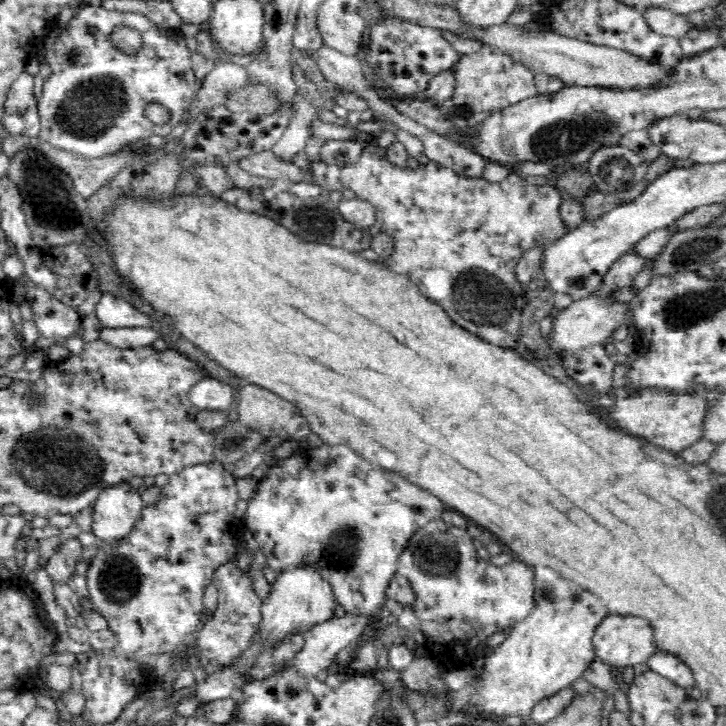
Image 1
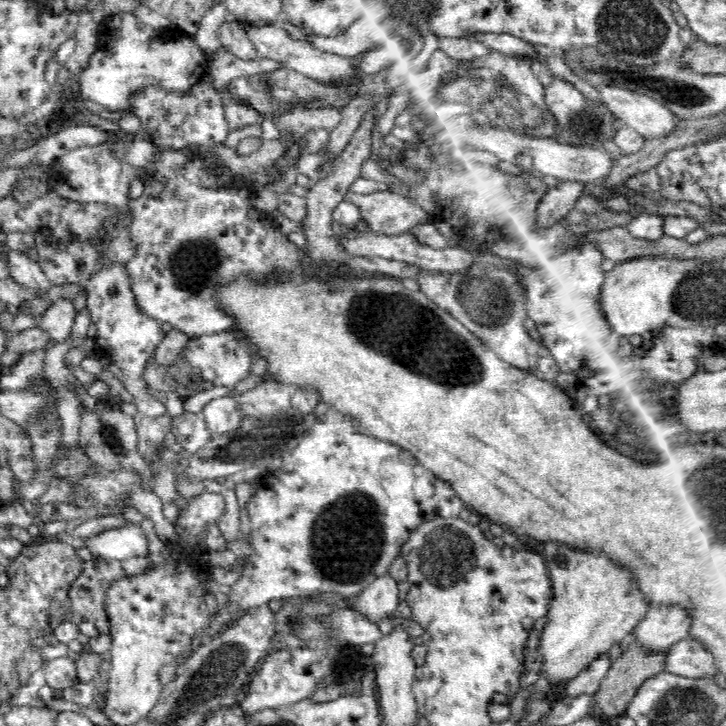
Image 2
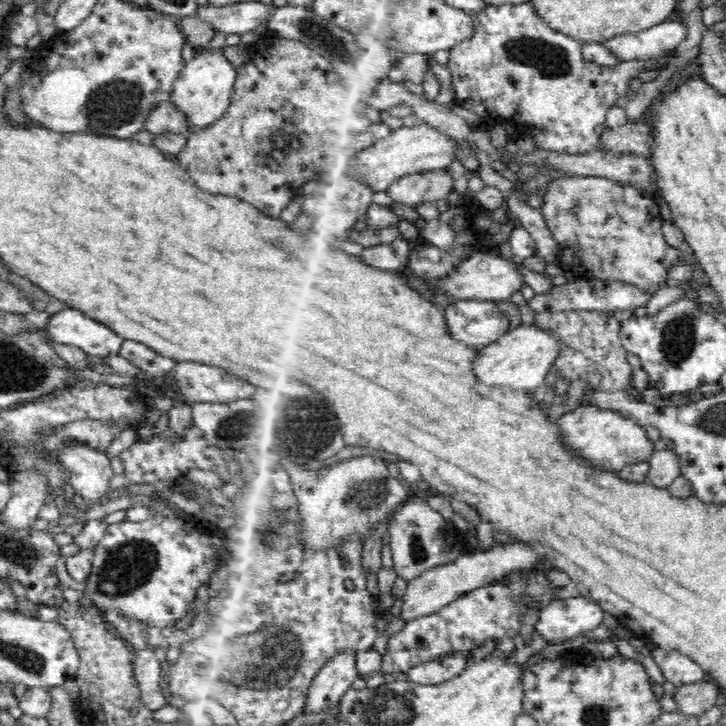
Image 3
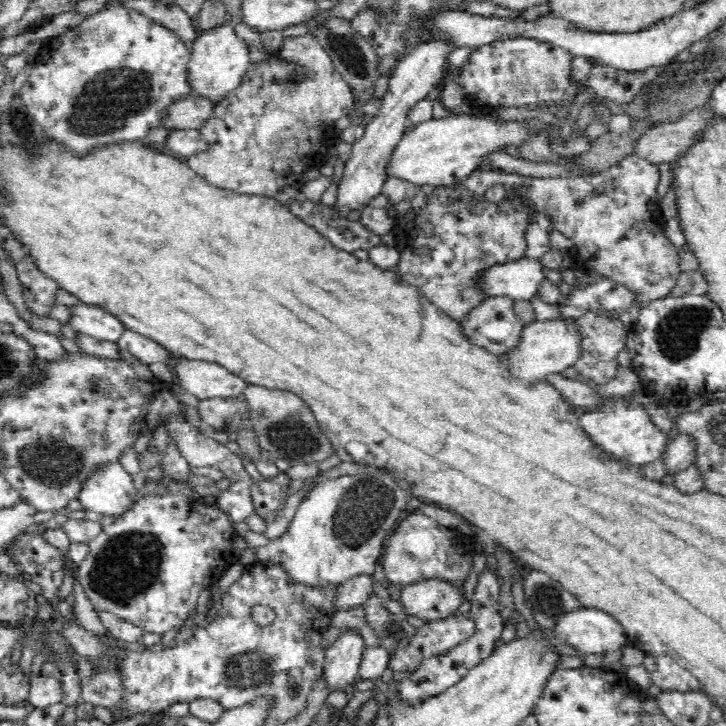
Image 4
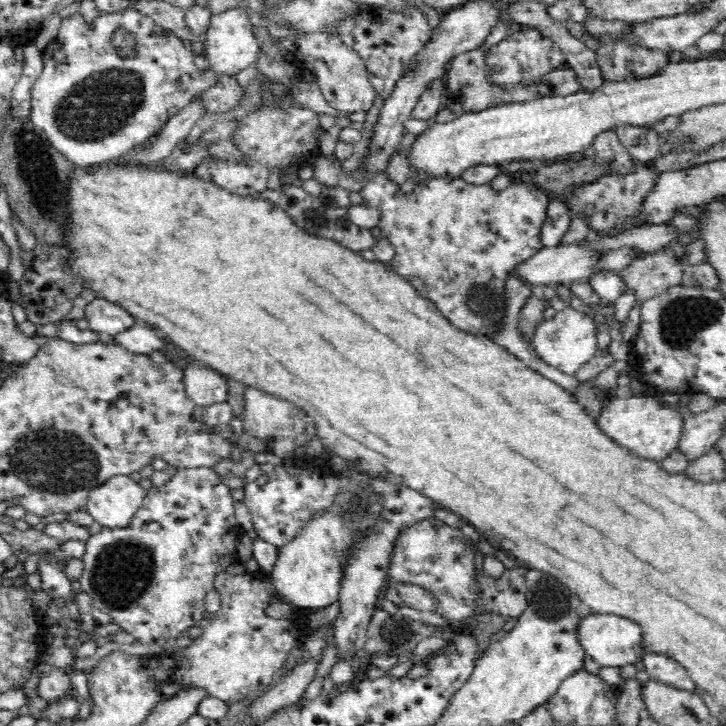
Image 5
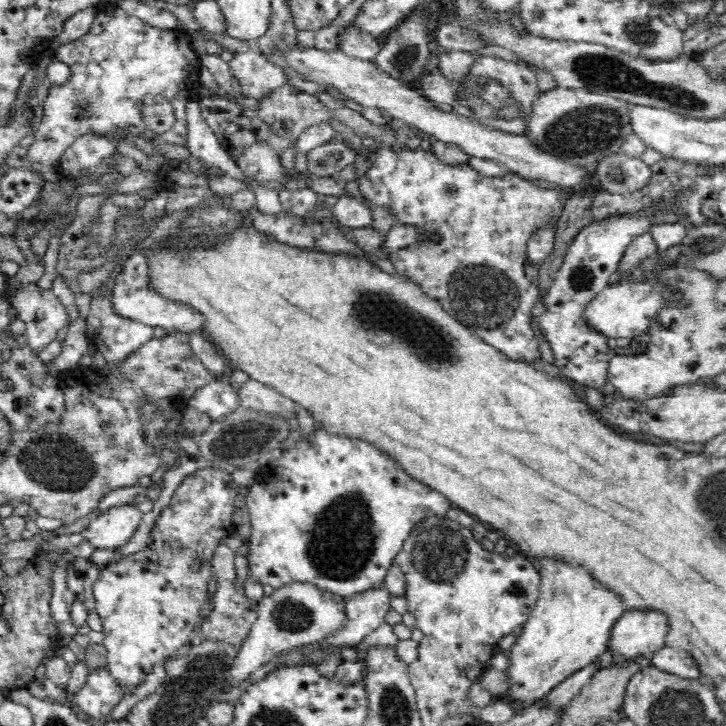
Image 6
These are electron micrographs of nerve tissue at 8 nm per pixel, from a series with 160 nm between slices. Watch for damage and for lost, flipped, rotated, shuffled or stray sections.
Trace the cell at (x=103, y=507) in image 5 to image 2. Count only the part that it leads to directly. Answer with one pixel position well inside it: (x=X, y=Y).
(x=123, y=543)

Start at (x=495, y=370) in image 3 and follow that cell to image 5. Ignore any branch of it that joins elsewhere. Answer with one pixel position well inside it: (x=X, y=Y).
(x=567, y=341)

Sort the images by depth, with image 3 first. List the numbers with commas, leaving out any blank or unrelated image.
3, 4, 5, 1, 6, 2

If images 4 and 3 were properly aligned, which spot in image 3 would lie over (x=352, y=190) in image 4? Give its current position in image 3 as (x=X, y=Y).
(x=351, y=183)

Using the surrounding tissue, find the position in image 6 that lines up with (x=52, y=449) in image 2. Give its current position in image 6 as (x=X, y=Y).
(x=49, y=443)

